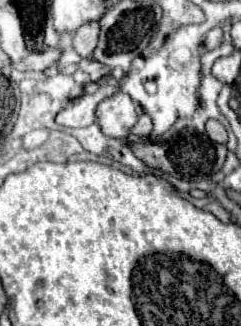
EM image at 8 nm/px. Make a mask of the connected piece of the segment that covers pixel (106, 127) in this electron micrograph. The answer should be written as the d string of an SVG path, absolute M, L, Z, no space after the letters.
M118 91L112 97L104 99L98 107L96 107L96 123L100 127L100 131L108 137L130 137L132 127L138 121L138 113L134 109L132 99Z

